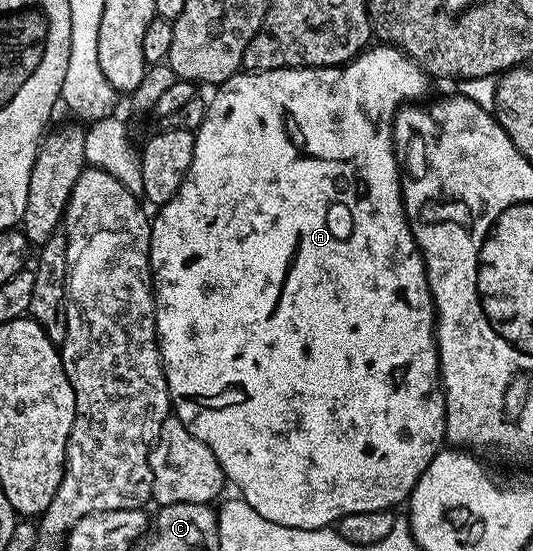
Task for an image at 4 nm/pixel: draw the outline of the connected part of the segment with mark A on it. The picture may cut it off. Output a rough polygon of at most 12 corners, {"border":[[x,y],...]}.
{"border":[[366,47],[216,89],[149,269],[171,412],[279,526],[445,439]]}

